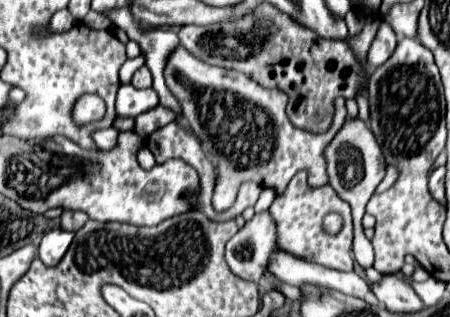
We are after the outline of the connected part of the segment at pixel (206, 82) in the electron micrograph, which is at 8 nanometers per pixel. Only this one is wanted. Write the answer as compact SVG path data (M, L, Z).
M177 46L175 52L169 54L167 66L165 66L165 84L171 90L171 94L181 102L183 116L189 122L193 134L199 138L203 152L209 156L211 162L217 166L217 186L215 192L239 192L239 186L243 182L257 182L265 188L275 190L275 194L283 194L289 180L299 172L299 170L309 170L309 186L319 188L329 182L327 176L327 162L325 162L325 146L333 136L341 130L347 120L346 99L338 97L335 100L335 114L331 128L327 134L311 134L305 130L295 128L287 114L287 94L279 88L261 88L253 78L241 74L241 72L231 72L219 66L211 66L191 52L187 52L183 46Z

